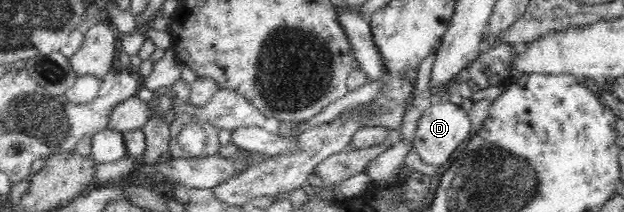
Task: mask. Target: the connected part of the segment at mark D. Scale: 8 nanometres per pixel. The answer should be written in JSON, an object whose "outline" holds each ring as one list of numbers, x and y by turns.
{"outline":[[435,100,426,108,419,118,416,135,413,141,413,150,420,155,420,158,429,165,444,169,447,162,452,160,455,152,470,140,472,122,468,117,468,110,451,101]]}

